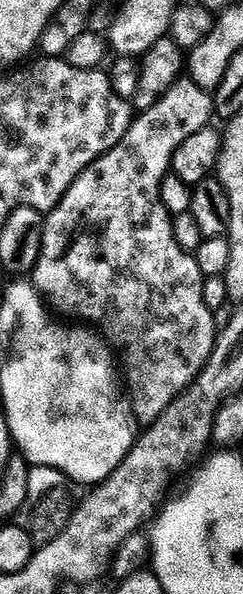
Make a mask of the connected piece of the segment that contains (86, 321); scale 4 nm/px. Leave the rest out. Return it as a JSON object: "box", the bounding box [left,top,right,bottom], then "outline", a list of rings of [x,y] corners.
{"box":[33,79,217,423],"outline":[[[189,79],[176,81],[174,87],[165,96],[161,97],[156,105],[142,110],[132,120],[129,131],[121,139],[121,143],[117,147],[110,149],[104,157],[98,157],[75,180],[73,187],[69,187],[69,191],[63,196],[58,207],[52,213],[46,214],[44,221],[47,222],[43,225],[43,231],[41,230],[39,257],[33,270],[33,284],[36,293],[43,299],[52,314],[58,315],[68,322],[78,323],[83,327],[90,327],[107,342],[107,348],[111,350],[118,368],[119,365],[123,368],[121,381],[125,386],[126,392],[129,394],[129,401],[133,406],[134,416],[138,420],[140,417],[143,423],[150,423],[157,420],[165,411],[165,407],[169,407],[169,403],[176,401],[198,379],[199,374],[196,373],[195,369],[199,371],[203,370],[206,363],[203,357],[209,359],[210,353],[207,349],[213,351],[213,347],[215,346],[217,336],[215,319],[217,317],[214,312],[207,309],[203,301],[205,276],[200,271],[196,258],[178,245],[178,241],[175,238],[172,214],[168,213],[163,205],[163,200],[159,198],[159,189],[163,185],[163,180],[171,173],[171,161],[175,158],[177,147],[181,147],[181,143],[185,143],[185,139],[189,139],[189,135],[208,128],[212,124],[211,117],[213,118],[212,94],[206,90],[199,89]]]}

